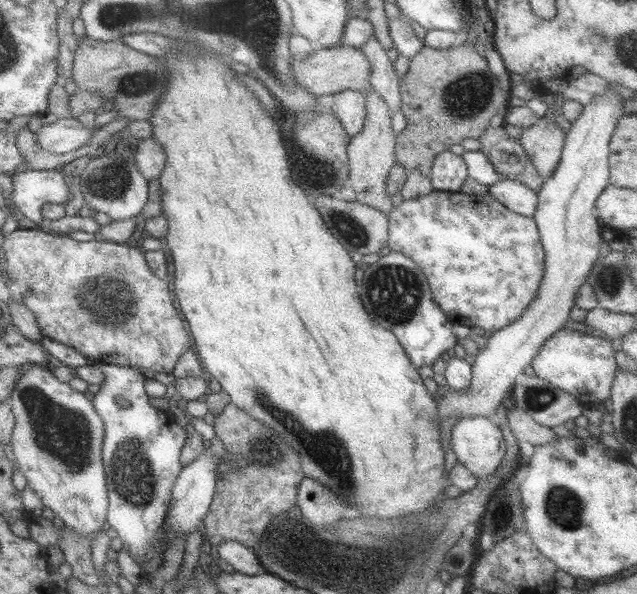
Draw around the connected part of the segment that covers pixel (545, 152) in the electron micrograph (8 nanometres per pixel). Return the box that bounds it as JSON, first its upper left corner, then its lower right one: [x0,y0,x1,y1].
[517,117,565,181]

